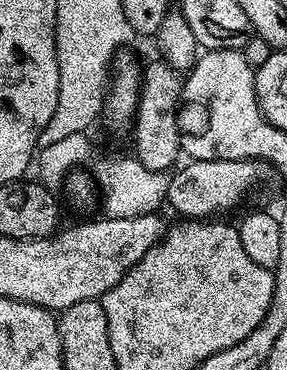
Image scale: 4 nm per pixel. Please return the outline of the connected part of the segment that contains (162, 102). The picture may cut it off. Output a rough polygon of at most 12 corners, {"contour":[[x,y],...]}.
{"contour":[[143,66],[133,154],[145,169],[180,161],[183,78]]}

